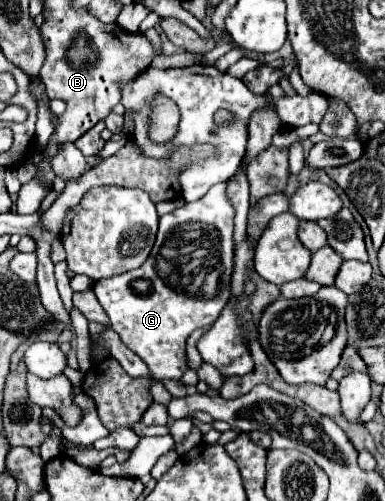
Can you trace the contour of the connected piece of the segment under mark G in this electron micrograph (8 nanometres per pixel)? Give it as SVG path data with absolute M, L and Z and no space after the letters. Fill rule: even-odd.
M220 182L200 200L186 202L174 212L164 214L148 260L136 270L96 280L92 286L112 328L120 334L122 342L148 364L154 378L182 378L190 368L186 338L194 330L214 324L230 300L236 210L230 206L226 186L226 182ZM136 282L150 282L150 286L138 290Z

